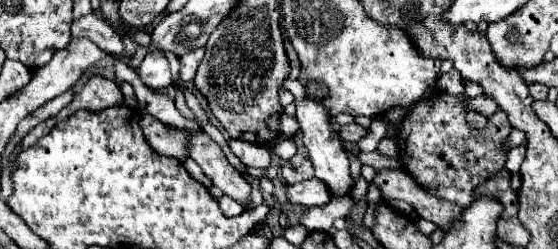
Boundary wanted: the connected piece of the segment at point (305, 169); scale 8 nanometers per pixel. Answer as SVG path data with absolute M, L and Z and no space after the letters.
M295 155L293 159L289 159L283 165L281 175L283 175L283 179L285 179L287 185L293 185L293 183L301 183L305 179L311 179L315 173L313 173L311 161L305 155Z

